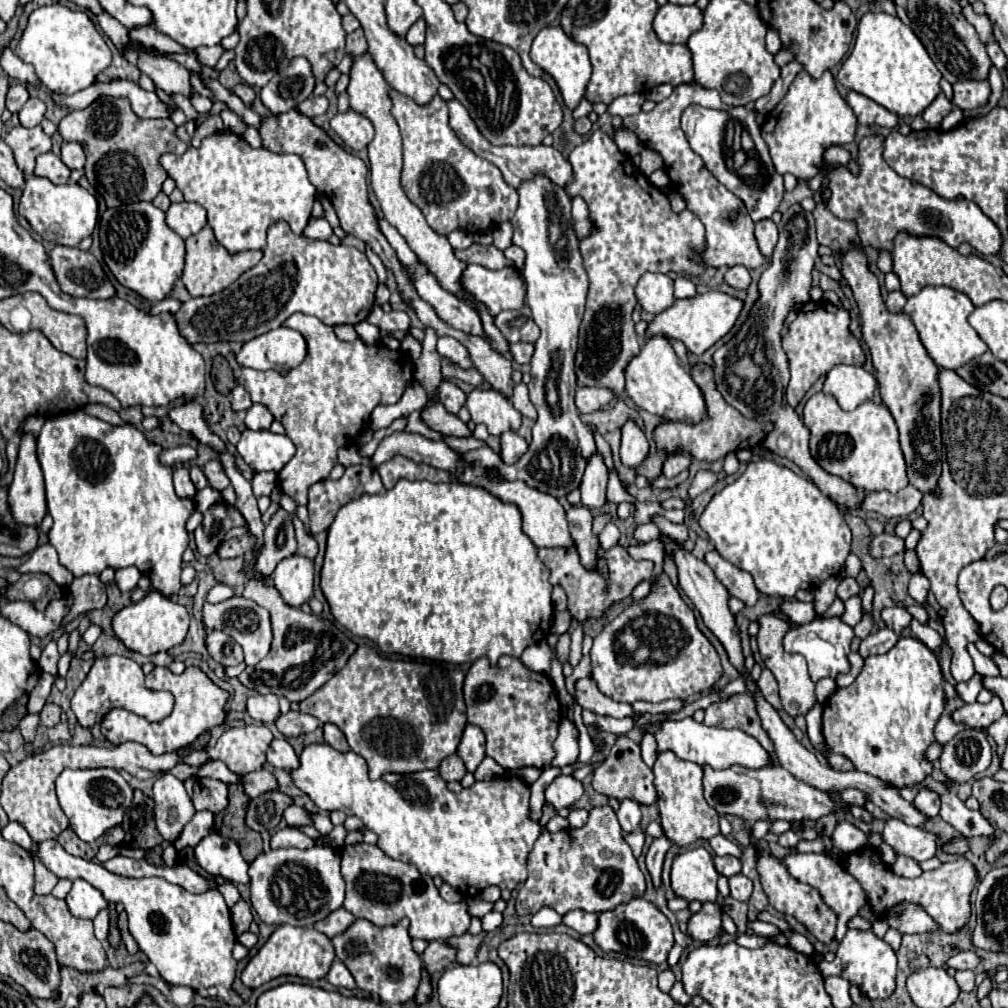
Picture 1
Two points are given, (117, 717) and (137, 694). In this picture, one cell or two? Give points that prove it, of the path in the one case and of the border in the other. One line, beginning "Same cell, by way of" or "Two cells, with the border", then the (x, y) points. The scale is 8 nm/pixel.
Two cells, with the border (100, 723), (102, 718), (112, 708), (125, 708), (127, 711), (134, 712), (135, 715), (144, 716), (150, 722)

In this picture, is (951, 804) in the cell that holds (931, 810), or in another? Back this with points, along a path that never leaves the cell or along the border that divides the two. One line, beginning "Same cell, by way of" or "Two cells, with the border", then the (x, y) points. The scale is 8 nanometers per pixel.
Two cells, with the border (913, 801), (913, 799), (916, 797), (916, 794), (923, 787), (928, 787), (932, 790), (935, 790), (941, 796), (941, 808), (939, 817)

